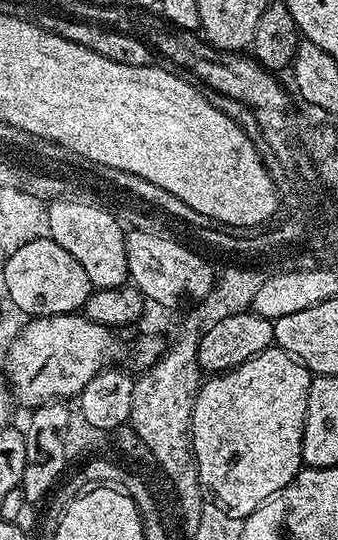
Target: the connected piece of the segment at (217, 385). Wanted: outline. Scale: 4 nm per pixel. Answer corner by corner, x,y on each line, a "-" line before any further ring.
272,347
227,373
208,376
200,384
191,420
191,446
199,468
199,484
225,515
243,520
270,497
277,496
304,468
303,432
312,376
311,370
296,357
284,349

